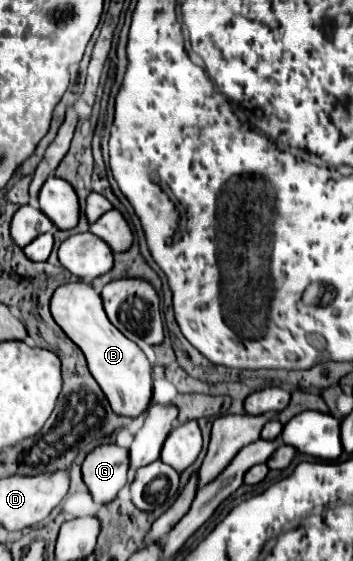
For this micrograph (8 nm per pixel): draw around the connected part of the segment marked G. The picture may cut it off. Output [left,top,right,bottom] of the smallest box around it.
[82,443,128,505]

